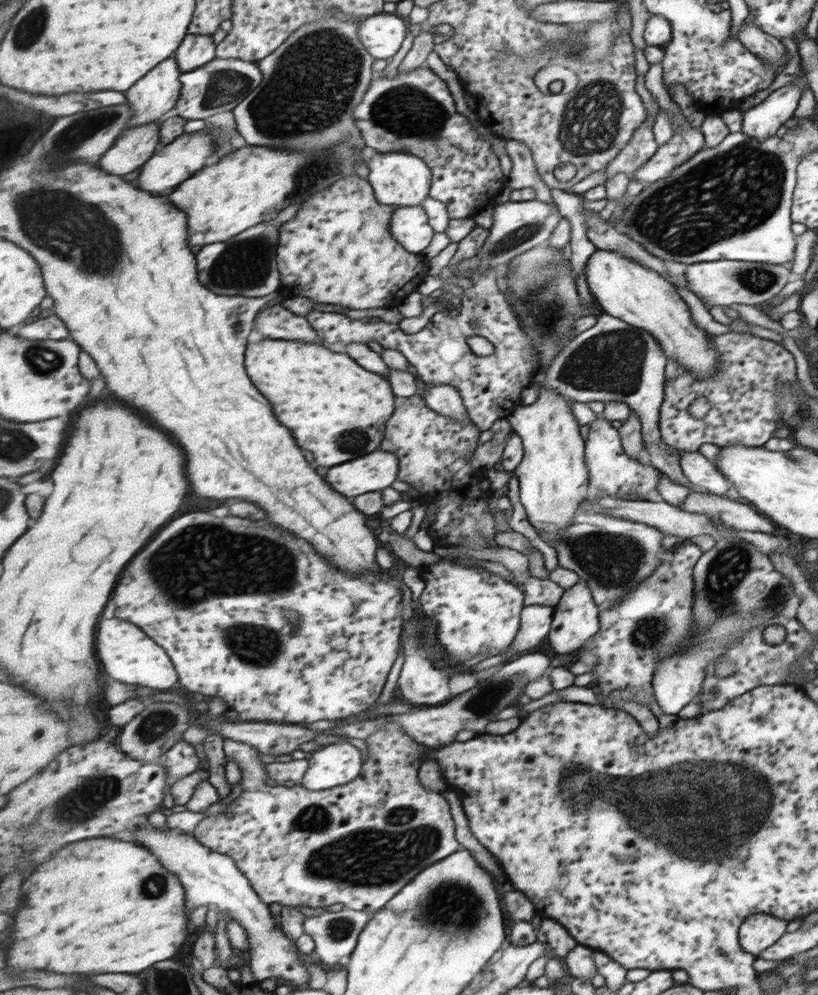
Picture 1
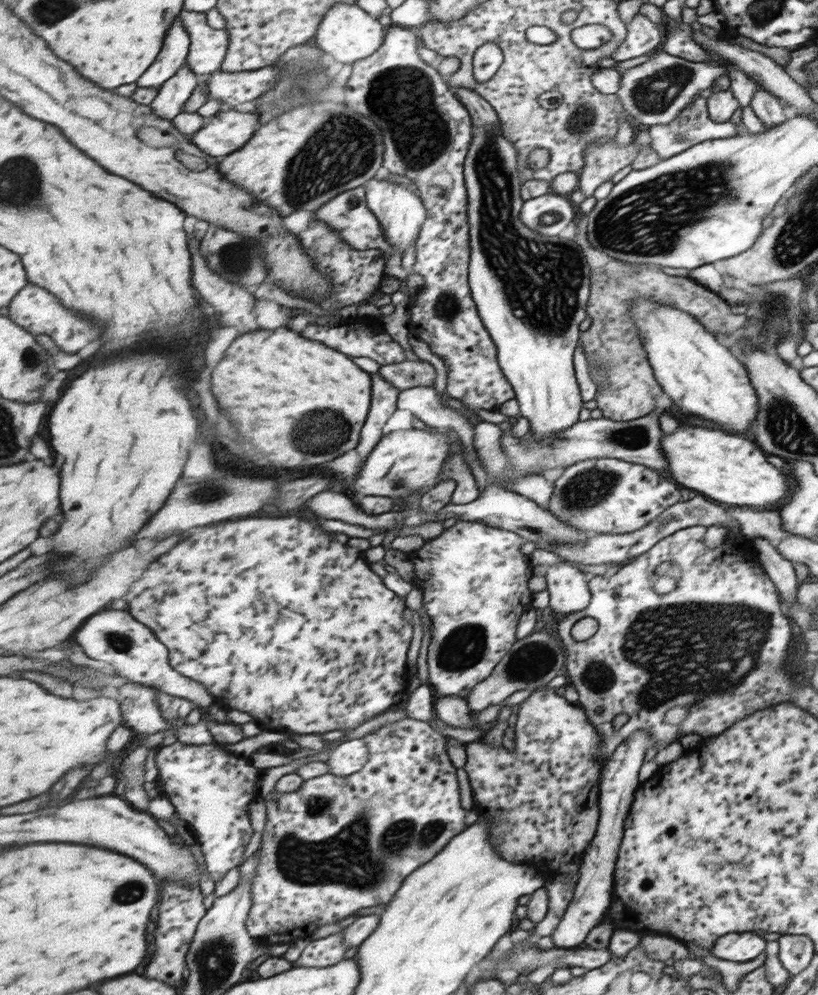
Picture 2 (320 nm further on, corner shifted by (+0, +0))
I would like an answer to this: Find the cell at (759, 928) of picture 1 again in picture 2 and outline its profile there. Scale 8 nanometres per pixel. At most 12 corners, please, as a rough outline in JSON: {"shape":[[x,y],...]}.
{"shape":[[752,932],[719,936],[710,952],[719,959],[747,962],[764,952]]}

